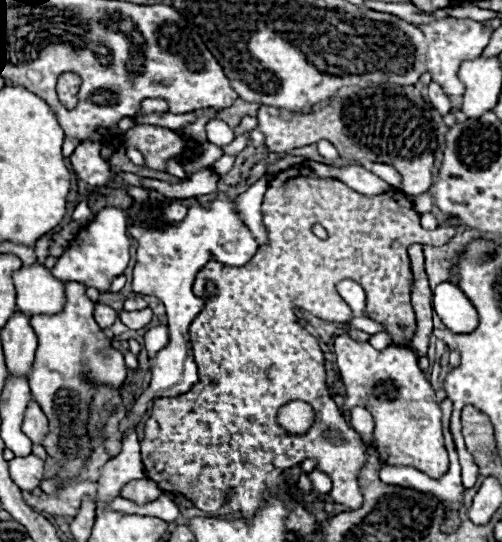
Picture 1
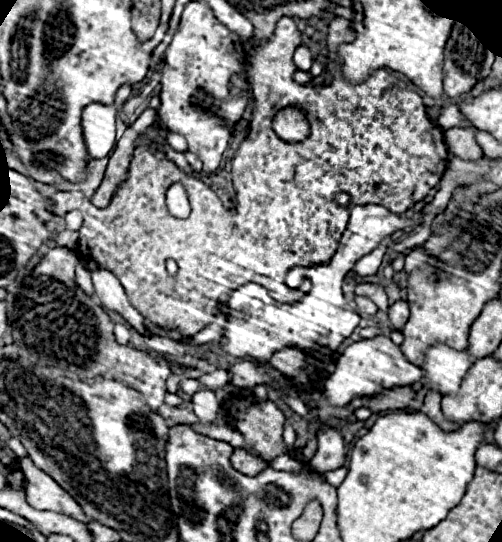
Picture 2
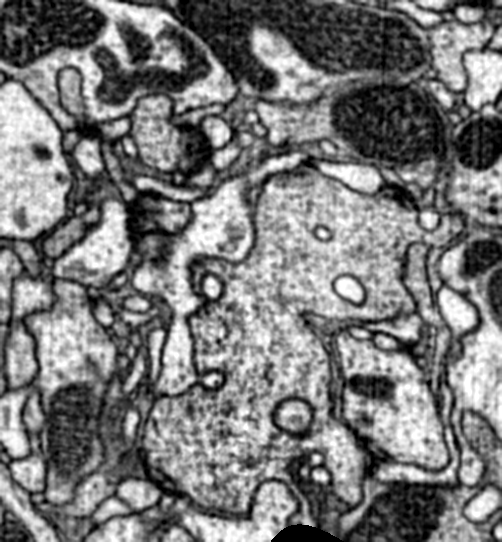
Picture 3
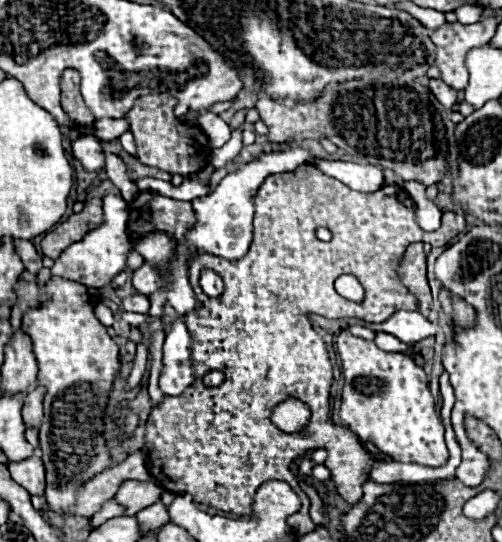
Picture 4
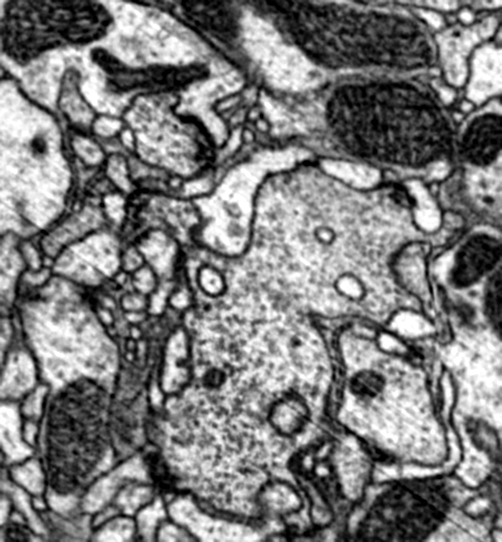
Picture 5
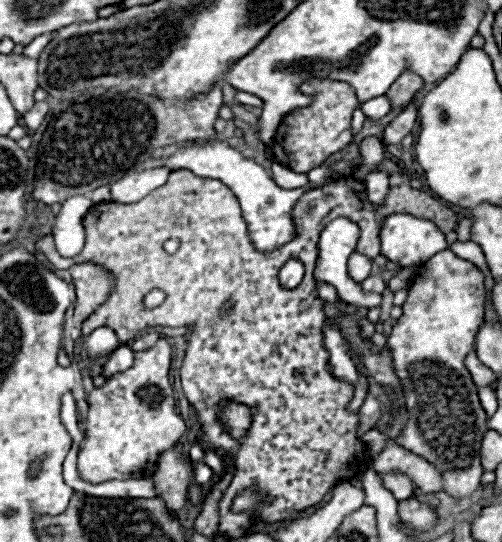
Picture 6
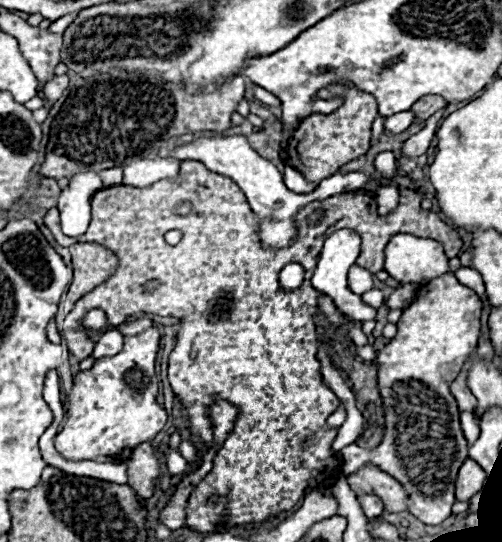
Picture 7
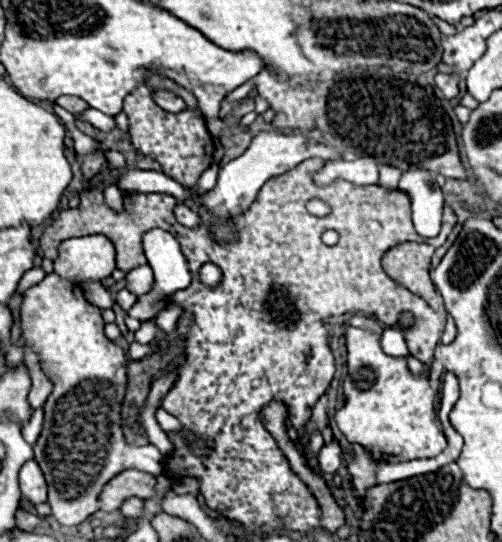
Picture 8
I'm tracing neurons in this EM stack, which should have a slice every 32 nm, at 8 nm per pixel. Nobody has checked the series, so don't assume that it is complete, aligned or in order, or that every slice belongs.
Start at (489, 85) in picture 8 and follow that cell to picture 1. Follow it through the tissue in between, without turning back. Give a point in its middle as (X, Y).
(483, 76)

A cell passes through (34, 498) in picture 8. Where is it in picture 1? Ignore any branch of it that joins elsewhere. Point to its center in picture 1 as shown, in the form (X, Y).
(27, 473)

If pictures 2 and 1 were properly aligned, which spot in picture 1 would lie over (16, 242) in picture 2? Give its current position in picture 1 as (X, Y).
(465, 170)

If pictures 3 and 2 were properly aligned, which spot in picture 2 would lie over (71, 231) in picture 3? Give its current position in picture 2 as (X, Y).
(382, 401)

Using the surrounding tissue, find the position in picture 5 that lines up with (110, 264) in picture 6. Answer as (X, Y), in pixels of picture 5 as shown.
(389, 247)

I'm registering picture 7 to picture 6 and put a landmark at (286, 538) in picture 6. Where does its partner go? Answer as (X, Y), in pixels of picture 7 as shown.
(253, 540)

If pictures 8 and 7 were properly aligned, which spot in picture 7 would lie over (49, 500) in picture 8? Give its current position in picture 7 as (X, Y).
(452, 500)

